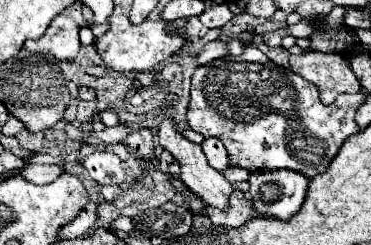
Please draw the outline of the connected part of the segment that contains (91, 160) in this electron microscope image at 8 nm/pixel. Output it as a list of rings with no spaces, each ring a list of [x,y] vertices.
[[[110,151],[92,153],[82,161],[82,165],[90,173],[90,177],[100,185],[122,185],[130,181],[130,175],[126,173],[122,159]]]

